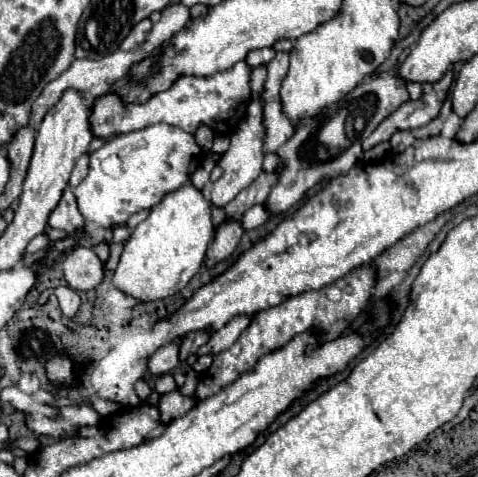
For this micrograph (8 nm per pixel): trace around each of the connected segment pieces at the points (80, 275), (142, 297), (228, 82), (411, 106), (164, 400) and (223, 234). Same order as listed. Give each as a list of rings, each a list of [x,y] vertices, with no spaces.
[[[75,244],[73,250],[67,252],[65,260],[61,262],[61,268],[67,284],[73,290],[81,292],[95,290],[105,278],[103,262],[95,256],[91,248],[85,248],[81,244]]]
[[[185,184],[151,208],[149,216],[133,230],[131,238],[123,244],[117,272],[113,272],[113,284],[137,302],[155,302],[175,296],[199,272],[211,238],[209,202],[197,188]]]
[[[241,60],[233,64],[227,72],[217,72],[209,78],[199,76],[179,76],[171,88],[157,92],[143,104],[127,104],[125,100],[119,100],[117,92],[107,92],[105,96],[99,96],[93,102],[91,108],[91,132],[97,138],[113,138],[117,134],[127,134],[133,130],[143,130],[151,124],[171,124],[177,128],[183,128],[185,132],[195,134],[199,126],[207,126],[215,130],[219,136],[229,136],[235,132],[235,124],[239,124],[239,114],[247,112],[247,104],[251,100],[251,66]]]
[[[447,70],[441,80],[423,84],[423,96],[419,100],[403,102],[391,116],[387,116],[375,128],[375,132],[369,138],[363,140],[363,148],[369,150],[371,146],[375,146],[379,142],[389,140],[395,130],[411,130],[411,128],[419,128],[419,126],[425,126],[427,122],[431,122],[437,116],[447,92],[449,92],[451,82],[453,82],[453,72]]]
[[[177,390],[175,392],[169,392],[169,394],[163,394],[161,400],[159,400],[159,408],[161,408],[161,420],[167,424],[179,416],[183,416],[195,402],[187,396],[181,396]]]
[[[223,222],[215,228],[215,238],[207,252],[205,266],[213,268],[217,262],[229,258],[243,236],[243,226],[239,222]]]

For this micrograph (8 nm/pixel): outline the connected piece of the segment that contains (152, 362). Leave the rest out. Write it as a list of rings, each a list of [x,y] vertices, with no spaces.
[[[179,340],[159,348],[147,362],[147,368],[149,368],[149,374],[151,376],[163,376],[163,374],[169,374],[177,364],[179,364],[179,358],[177,358],[177,352],[179,352]]]

